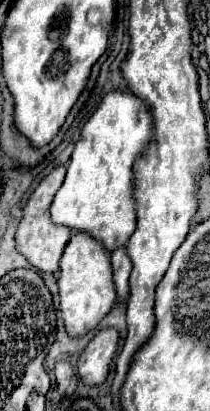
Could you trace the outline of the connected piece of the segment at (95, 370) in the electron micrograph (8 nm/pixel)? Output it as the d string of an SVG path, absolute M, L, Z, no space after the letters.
M111 328L97 332L97 336L87 344L77 362L77 374L87 386L97 386L105 382L105 378L109 376L111 362L117 354L117 344L119 334Z

